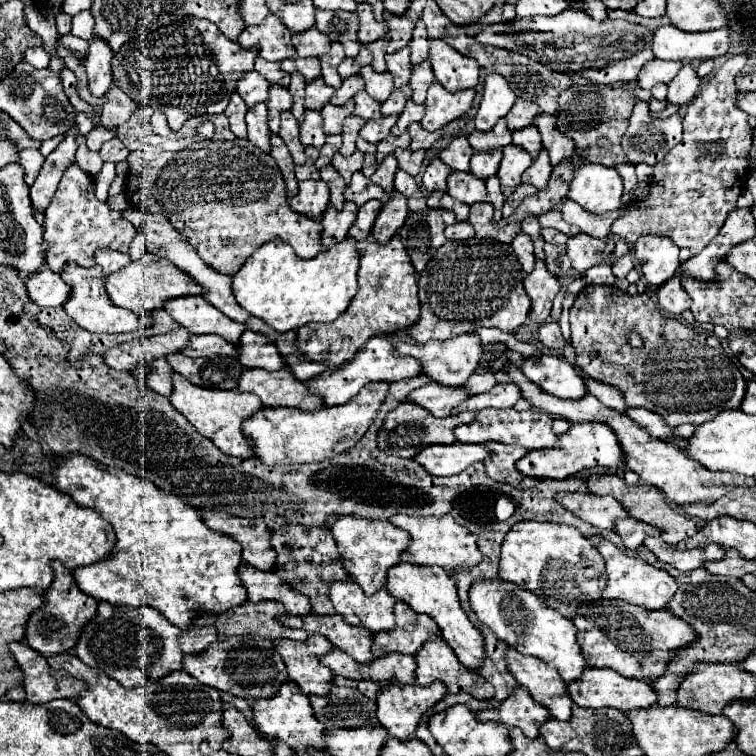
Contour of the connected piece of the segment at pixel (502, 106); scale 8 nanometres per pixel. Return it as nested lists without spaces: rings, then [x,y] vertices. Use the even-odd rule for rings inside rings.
[[[497,73],[487,75],[483,101],[475,117],[475,127],[485,133],[491,131],[497,125],[497,121],[511,111],[511,107],[515,105],[515,99],[517,95],[511,91],[511,87],[501,75]]]

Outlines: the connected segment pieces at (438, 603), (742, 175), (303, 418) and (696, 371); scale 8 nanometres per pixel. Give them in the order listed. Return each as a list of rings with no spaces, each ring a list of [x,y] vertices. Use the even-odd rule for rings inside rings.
[[[399,563],[397,567],[389,569],[387,579],[387,591],[397,597],[399,601],[405,601],[415,613],[429,615],[441,629],[441,637],[447,641],[447,645],[455,651],[459,661],[471,669],[477,671],[483,667],[487,653],[481,631],[469,621],[465,611],[461,609],[457,585],[453,583],[451,575],[447,571],[441,571],[441,567],[413,567],[411,563]]]
[[[739,53],[729,57],[723,67],[697,91],[695,99],[687,105],[685,117],[683,117],[683,141],[677,143],[663,161],[659,161],[653,167],[653,179],[649,187],[649,195],[643,201],[635,201],[631,205],[621,207],[619,211],[625,211],[617,223],[613,223],[611,233],[619,239],[625,239],[627,243],[635,245],[641,235],[667,235],[677,247],[691,249],[691,255],[697,255],[709,241],[719,233],[723,227],[727,213],[735,207],[737,197],[745,189],[747,181],[747,153],[751,149],[751,127],[747,123],[749,115],[737,109],[735,105],[735,75],[743,69],[747,63],[749,53]]]
[[[367,383],[349,403],[323,407],[321,411],[313,413],[285,411],[283,407],[259,409],[243,421],[241,429],[253,447],[253,455],[265,465],[275,467],[291,463],[319,463],[351,449],[363,437],[363,431],[367,431],[373,417],[377,415],[387,389],[389,383]]]
[[[585,287],[569,315],[571,323],[571,343],[575,349],[577,365],[595,381],[617,387],[623,393],[627,407],[645,407],[653,413],[659,413],[669,427],[677,427],[683,423],[701,425],[713,417],[717,417],[725,409],[739,409],[741,399],[745,395],[745,379],[731,357],[725,355],[721,341],[713,333],[697,331],[689,325],[683,325],[677,319],[661,317],[655,303],[647,295],[629,295],[619,291],[617,287]],[[635,329],[641,333],[645,345],[641,349],[633,349],[627,345],[625,333]]]

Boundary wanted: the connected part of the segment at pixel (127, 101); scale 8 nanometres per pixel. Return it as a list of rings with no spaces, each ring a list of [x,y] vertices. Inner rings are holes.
[[[111,87],[109,95],[105,95],[107,103],[103,105],[103,113],[101,113],[101,123],[107,127],[107,129],[115,129],[119,125],[123,125],[137,109],[137,103],[127,95],[123,93],[119,87]]]

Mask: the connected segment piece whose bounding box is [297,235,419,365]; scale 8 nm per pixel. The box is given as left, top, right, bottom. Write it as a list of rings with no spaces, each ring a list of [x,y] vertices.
[[[397,235],[387,245],[379,245],[377,241],[367,243],[365,251],[361,253],[361,267],[359,267],[359,291],[353,297],[353,303],[349,305],[349,311],[341,315],[341,319],[335,319],[333,323],[309,323],[309,327],[301,327],[297,331],[297,349],[315,363],[323,365],[343,365],[353,359],[353,355],[361,349],[361,345],[375,335],[383,333],[395,333],[409,329],[419,321],[419,297],[417,297],[417,275],[413,271],[413,265],[409,263],[409,255],[403,247],[403,243],[397,239]]]

